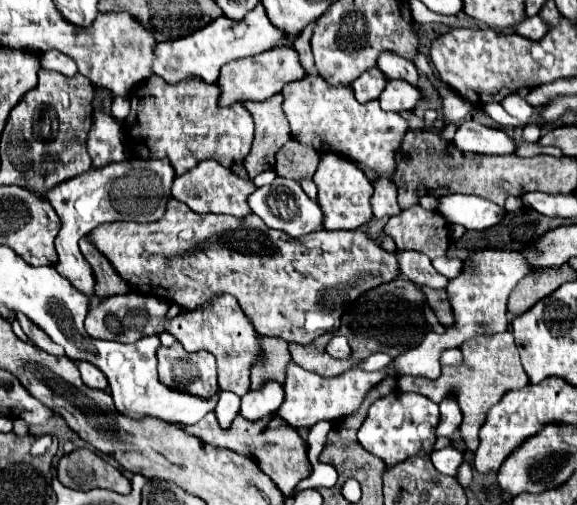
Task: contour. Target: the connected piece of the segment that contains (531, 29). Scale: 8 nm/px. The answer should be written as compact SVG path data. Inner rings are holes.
M531 16L531 18L525 18L523 22L519 22L517 26L513 26L513 30L523 38L541 40L545 36L545 32L547 32L547 26L539 16Z

